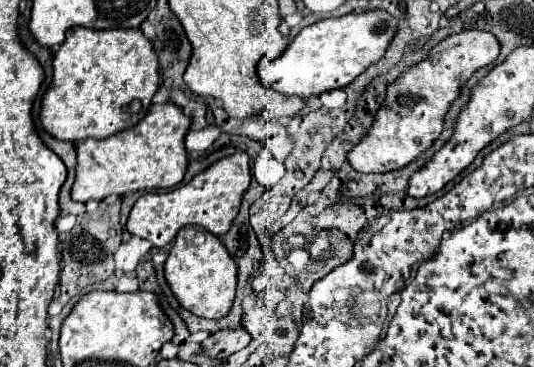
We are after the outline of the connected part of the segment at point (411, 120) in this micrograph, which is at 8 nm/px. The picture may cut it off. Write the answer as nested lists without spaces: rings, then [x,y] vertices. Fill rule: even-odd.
[[[468,29],[442,39],[428,51],[424,61],[408,67],[386,87],[386,99],[376,111],[374,123],[360,143],[348,151],[348,163],[360,173],[386,173],[406,167],[442,133],[444,115],[458,97],[460,85],[464,85],[476,69],[490,65],[498,53],[500,43],[488,31]]]

